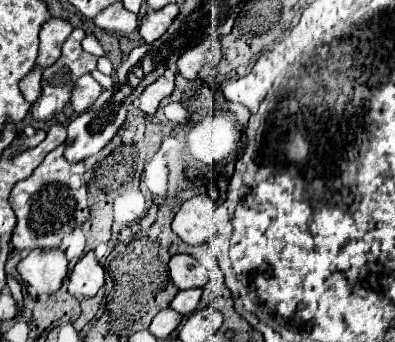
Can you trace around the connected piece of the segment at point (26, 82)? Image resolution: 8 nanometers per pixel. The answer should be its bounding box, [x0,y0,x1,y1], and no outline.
[20,66,42,104]

